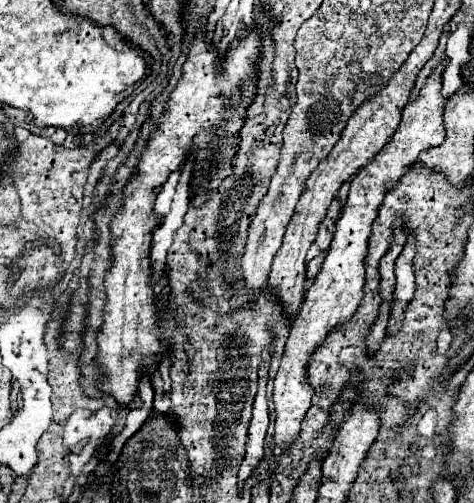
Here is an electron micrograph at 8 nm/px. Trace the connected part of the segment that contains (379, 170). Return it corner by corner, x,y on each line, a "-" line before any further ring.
438,65
432,75
426,79
420,95
410,101
402,111
402,121
394,133
394,137
384,145
384,149
362,167
350,183
350,193
346,205
342,209
342,217
336,223
336,233
328,255
322,263
322,271
306,289
304,303
300,313
290,329
286,349
282,355
282,363
278,375
274,379
274,405
276,405
276,435
274,447
288,447
296,435
300,433
300,423
310,407
312,387
308,387
308,379
304,379
304,363
308,355
324,343
326,335
354,315
360,299
364,297
364,255
368,253
368,231
372,229
372,219
376,219
376,211
384,199
386,187
396,183
404,171
418,159
420,151
428,147
436,147
444,141
444,105
446,97
442,95
442,73
444,65

